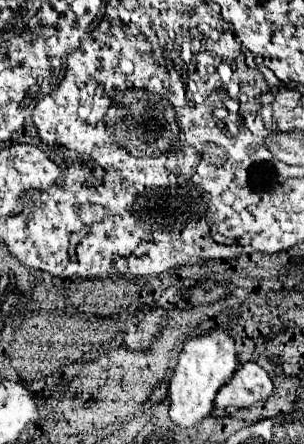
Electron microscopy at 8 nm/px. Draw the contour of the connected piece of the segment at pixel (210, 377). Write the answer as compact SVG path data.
M212 331L204 337L188 341L180 353L176 373L170 381L170 419L178 427L194 427L202 423L214 409L214 397L236 373L236 349L234 339L224 331Z

